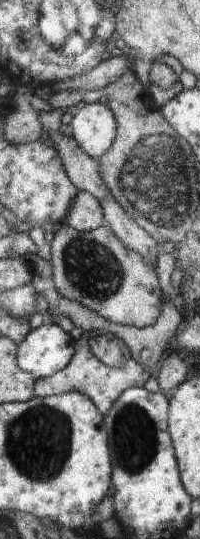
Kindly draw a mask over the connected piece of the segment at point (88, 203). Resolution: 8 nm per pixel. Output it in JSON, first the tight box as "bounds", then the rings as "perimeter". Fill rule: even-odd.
{"bounds":[65,192,105,232],"perimeter":[[[78,192],[76,204],[65,219],[65,224],[79,232],[93,232],[105,227],[103,207],[92,194]]]}

